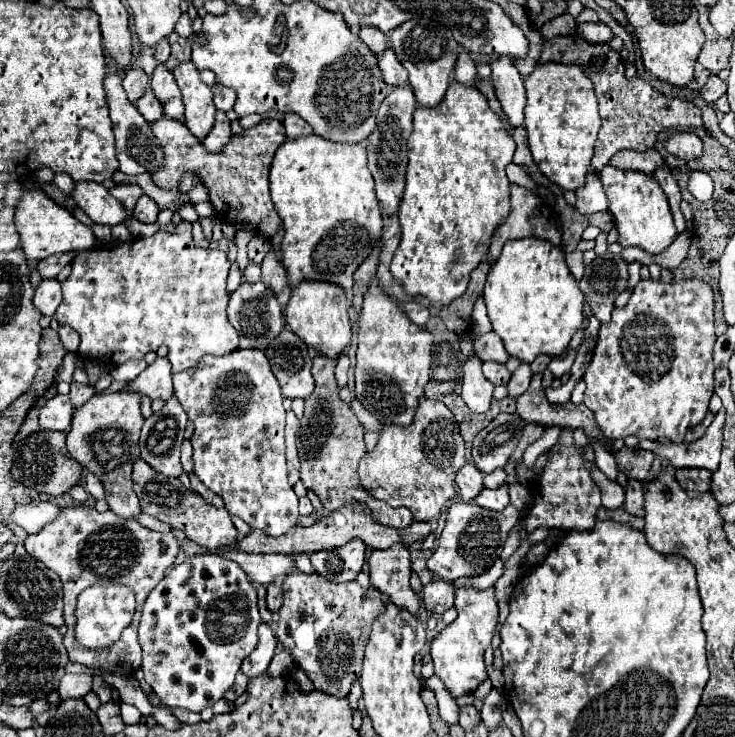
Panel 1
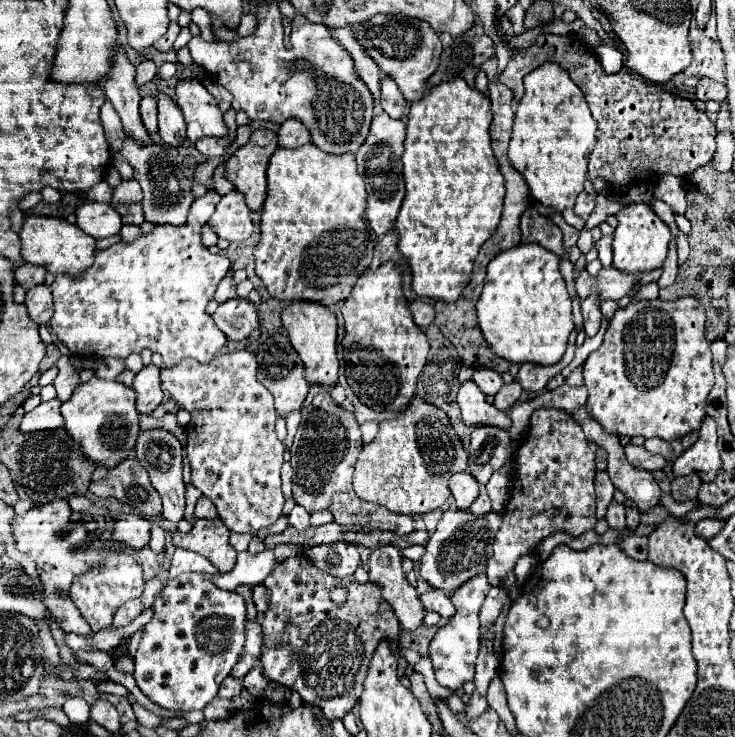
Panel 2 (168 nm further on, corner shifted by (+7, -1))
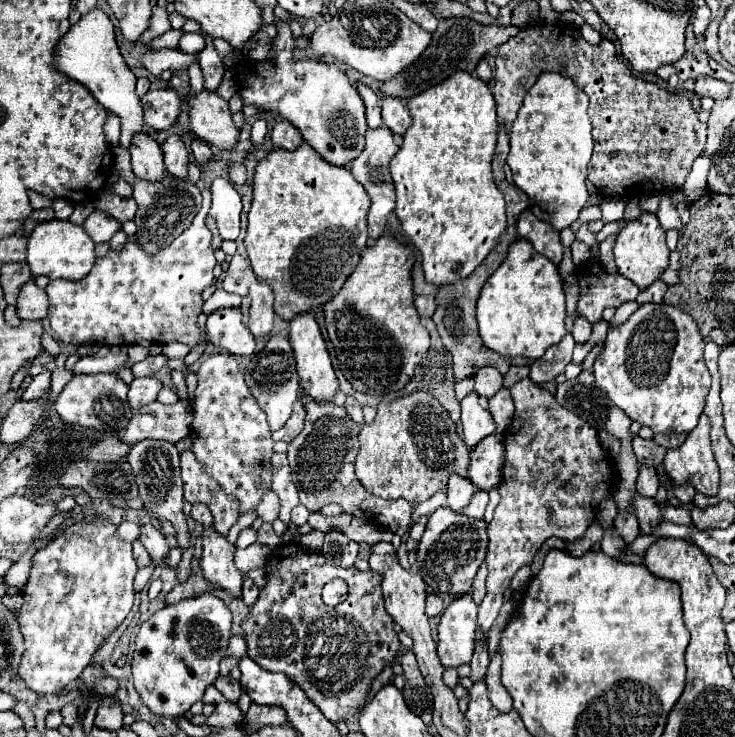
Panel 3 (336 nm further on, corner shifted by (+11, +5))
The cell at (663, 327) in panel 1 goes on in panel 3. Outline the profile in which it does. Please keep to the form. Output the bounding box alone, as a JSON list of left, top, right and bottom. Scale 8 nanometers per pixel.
[592,302,710,434]

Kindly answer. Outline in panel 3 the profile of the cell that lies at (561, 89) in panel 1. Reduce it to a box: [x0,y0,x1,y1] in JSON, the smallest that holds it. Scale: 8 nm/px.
[506,72,594,230]

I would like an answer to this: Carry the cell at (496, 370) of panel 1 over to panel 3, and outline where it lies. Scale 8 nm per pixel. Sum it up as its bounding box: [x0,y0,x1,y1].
[474,366,504,396]

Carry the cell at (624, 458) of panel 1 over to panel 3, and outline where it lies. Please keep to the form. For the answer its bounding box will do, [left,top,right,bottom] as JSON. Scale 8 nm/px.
[632,436,666,468]

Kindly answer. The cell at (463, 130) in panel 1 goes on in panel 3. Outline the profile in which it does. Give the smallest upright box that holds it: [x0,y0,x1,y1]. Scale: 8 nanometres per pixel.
[392,72,506,286]

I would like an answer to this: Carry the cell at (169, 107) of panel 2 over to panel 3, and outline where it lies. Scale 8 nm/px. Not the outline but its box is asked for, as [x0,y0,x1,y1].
[162,134,188,178]

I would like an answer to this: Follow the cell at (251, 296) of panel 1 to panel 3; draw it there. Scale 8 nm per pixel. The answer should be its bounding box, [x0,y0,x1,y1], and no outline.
[208,308,256,354]

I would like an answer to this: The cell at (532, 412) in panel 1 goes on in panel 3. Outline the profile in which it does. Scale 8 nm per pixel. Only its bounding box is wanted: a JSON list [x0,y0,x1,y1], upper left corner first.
[632,492,662,534]

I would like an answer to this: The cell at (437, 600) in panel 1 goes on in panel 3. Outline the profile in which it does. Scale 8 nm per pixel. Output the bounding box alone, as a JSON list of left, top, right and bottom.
[426,592,444,618]

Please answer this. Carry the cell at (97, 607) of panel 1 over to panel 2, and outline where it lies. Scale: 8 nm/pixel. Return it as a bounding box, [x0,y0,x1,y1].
[70,554,144,632]

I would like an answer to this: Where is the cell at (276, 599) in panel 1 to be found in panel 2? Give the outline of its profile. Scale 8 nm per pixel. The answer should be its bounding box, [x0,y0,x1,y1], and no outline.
[252,584,268,614]

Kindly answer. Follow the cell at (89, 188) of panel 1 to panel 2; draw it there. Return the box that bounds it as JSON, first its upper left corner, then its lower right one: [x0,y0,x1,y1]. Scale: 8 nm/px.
[76,202,122,238]

